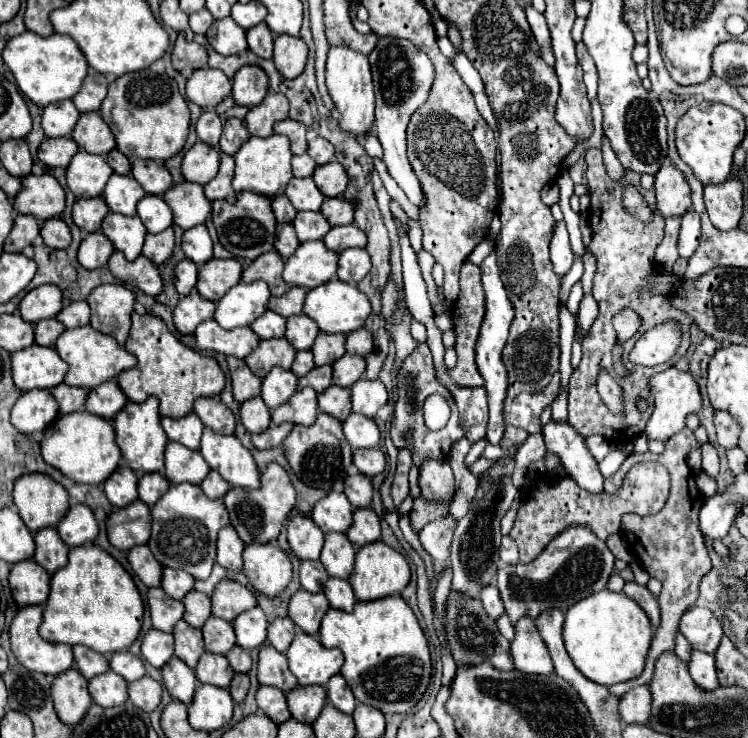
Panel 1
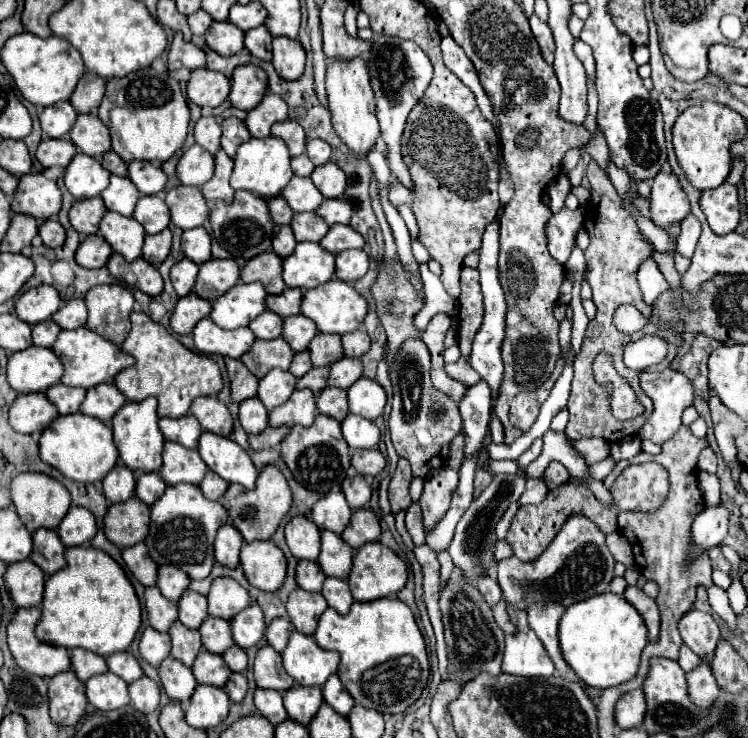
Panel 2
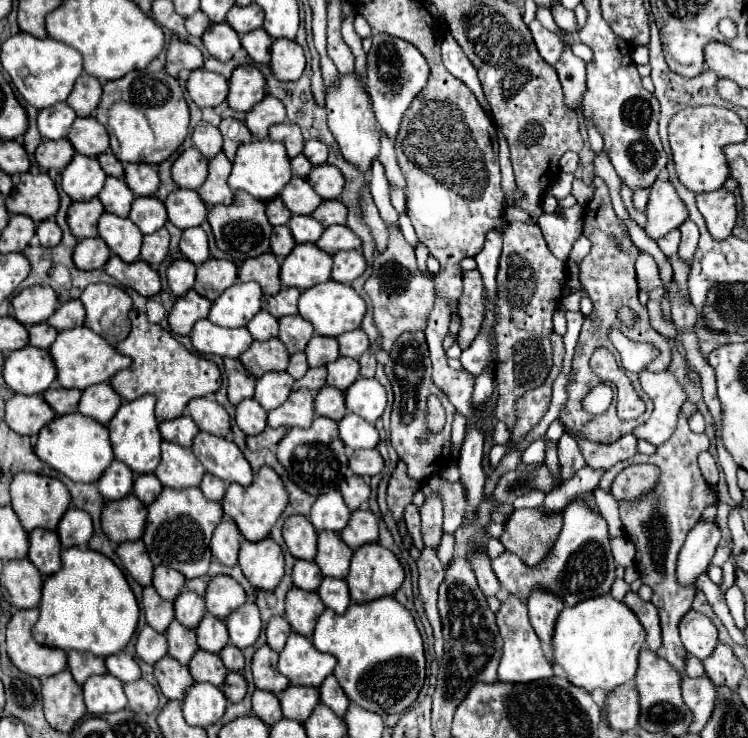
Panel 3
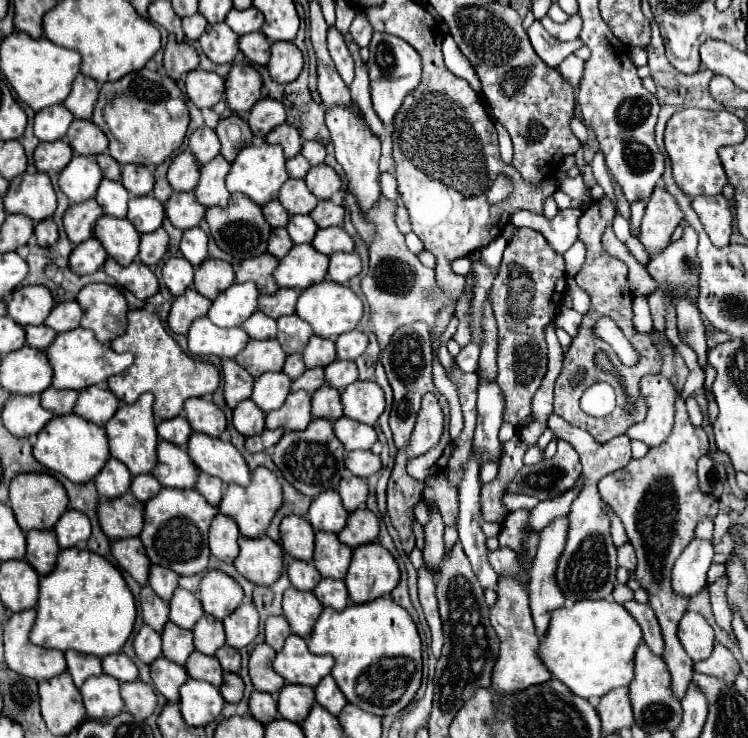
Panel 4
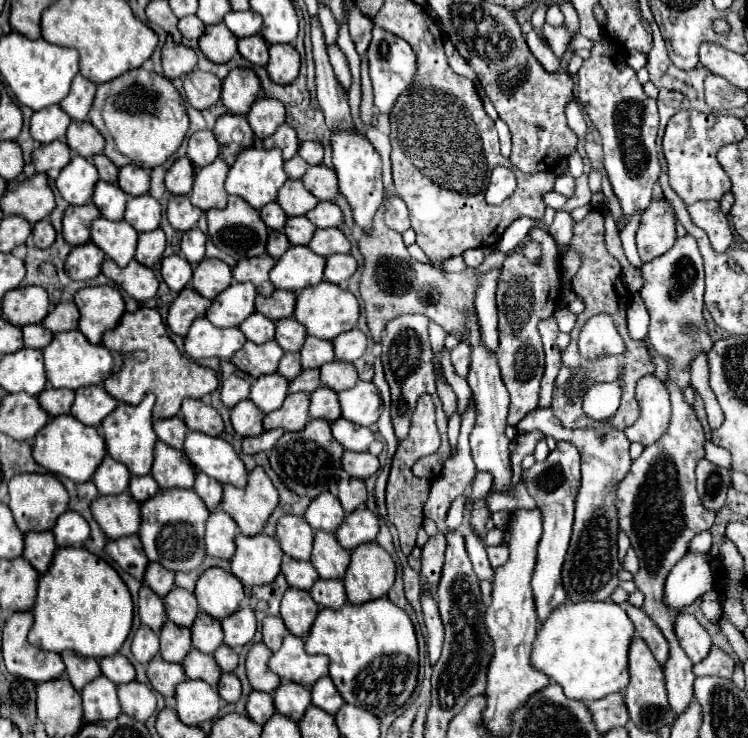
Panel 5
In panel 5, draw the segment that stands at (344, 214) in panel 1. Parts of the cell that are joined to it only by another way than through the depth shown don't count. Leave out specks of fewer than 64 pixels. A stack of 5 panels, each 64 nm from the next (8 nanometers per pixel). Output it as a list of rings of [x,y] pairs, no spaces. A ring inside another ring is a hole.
[[[318,202],[316,208],[312,208],[306,218],[316,226],[316,228],[332,228],[342,222],[342,212],[334,202]]]

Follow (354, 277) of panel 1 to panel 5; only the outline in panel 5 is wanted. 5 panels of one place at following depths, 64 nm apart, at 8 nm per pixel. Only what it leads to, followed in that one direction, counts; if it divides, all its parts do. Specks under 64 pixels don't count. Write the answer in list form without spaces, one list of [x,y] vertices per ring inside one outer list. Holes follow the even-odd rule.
[[[332,254],[326,258],[324,278],[332,284],[346,282],[356,272],[356,260],[350,254]]]

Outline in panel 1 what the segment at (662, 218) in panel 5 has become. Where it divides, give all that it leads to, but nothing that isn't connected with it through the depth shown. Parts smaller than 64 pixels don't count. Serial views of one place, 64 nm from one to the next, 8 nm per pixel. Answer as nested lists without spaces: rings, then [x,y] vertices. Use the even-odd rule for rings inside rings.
[[[664,164],[656,174],[654,192],[656,192],[656,212],[662,214],[662,218],[682,216],[692,206],[690,186],[686,184],[682,172],[672,164]]]

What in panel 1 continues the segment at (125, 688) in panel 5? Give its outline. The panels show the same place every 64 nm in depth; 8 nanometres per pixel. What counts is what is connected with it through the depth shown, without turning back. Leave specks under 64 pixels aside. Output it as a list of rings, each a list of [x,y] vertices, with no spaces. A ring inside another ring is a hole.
[[[144,676],[144,678],[128,684],[128,696],[130,696],[130,702],[136,704],[140,710],[152,712],[160,704],[162,686],[154,678]]]

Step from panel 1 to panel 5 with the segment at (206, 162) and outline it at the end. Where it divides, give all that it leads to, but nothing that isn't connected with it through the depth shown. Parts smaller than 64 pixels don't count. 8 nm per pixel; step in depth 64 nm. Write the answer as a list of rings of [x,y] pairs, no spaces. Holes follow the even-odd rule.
[[[178,158],[166,172],[164,186],[172,194],[188,194],[194,182],[194,166],[188,158]]]

